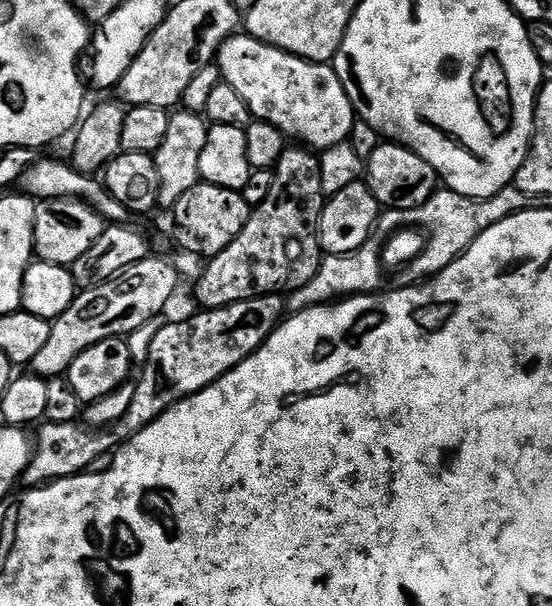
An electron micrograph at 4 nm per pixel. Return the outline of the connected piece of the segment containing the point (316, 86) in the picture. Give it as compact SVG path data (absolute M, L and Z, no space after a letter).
M245 31L235 33L218 48L216 64L222 73L223 82L232 86L240 95L240 99L248 103L251 118L269 121L282 132L283 138L290 140L291 137L294 140L291 142L301 143L314 151L321 151L339 145L347 140L353 131L356 114L348 99L348 91L344 91L344 83L340 83L333 64L305 61L303 57L285 53L282 49L258 41Z

